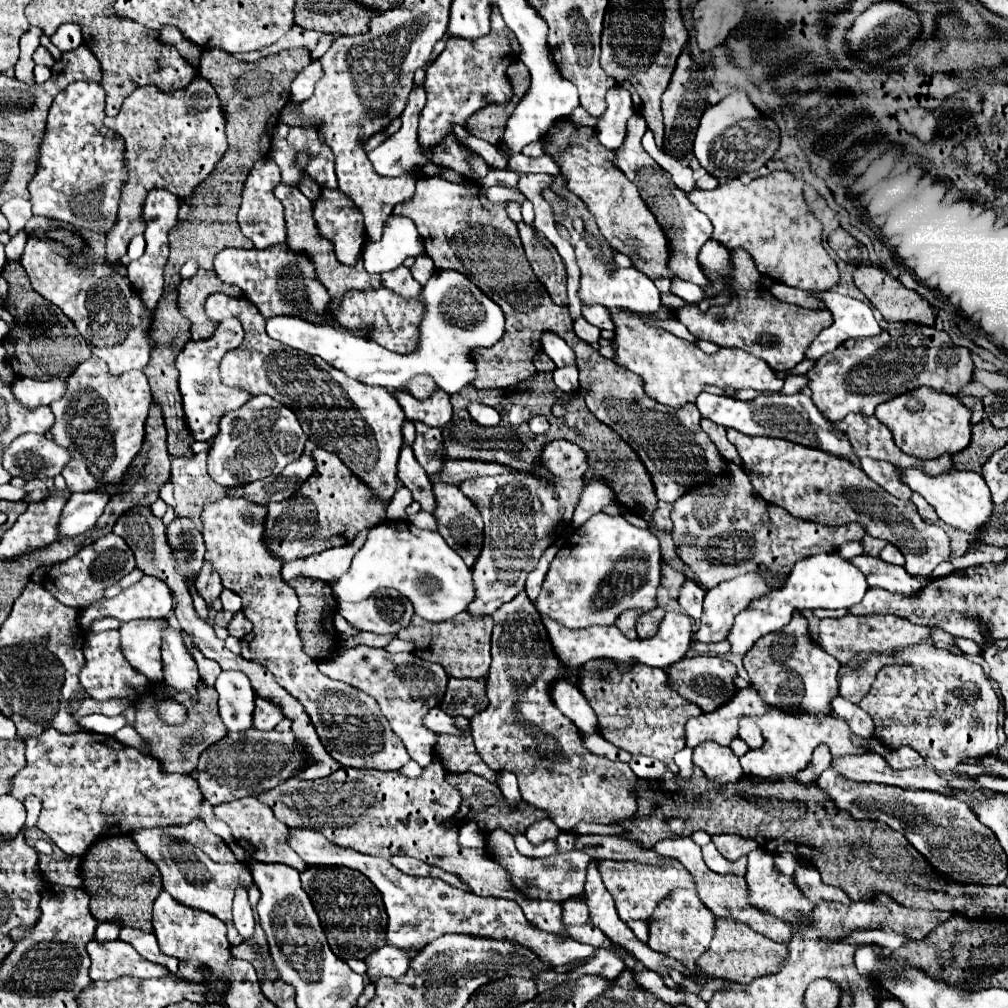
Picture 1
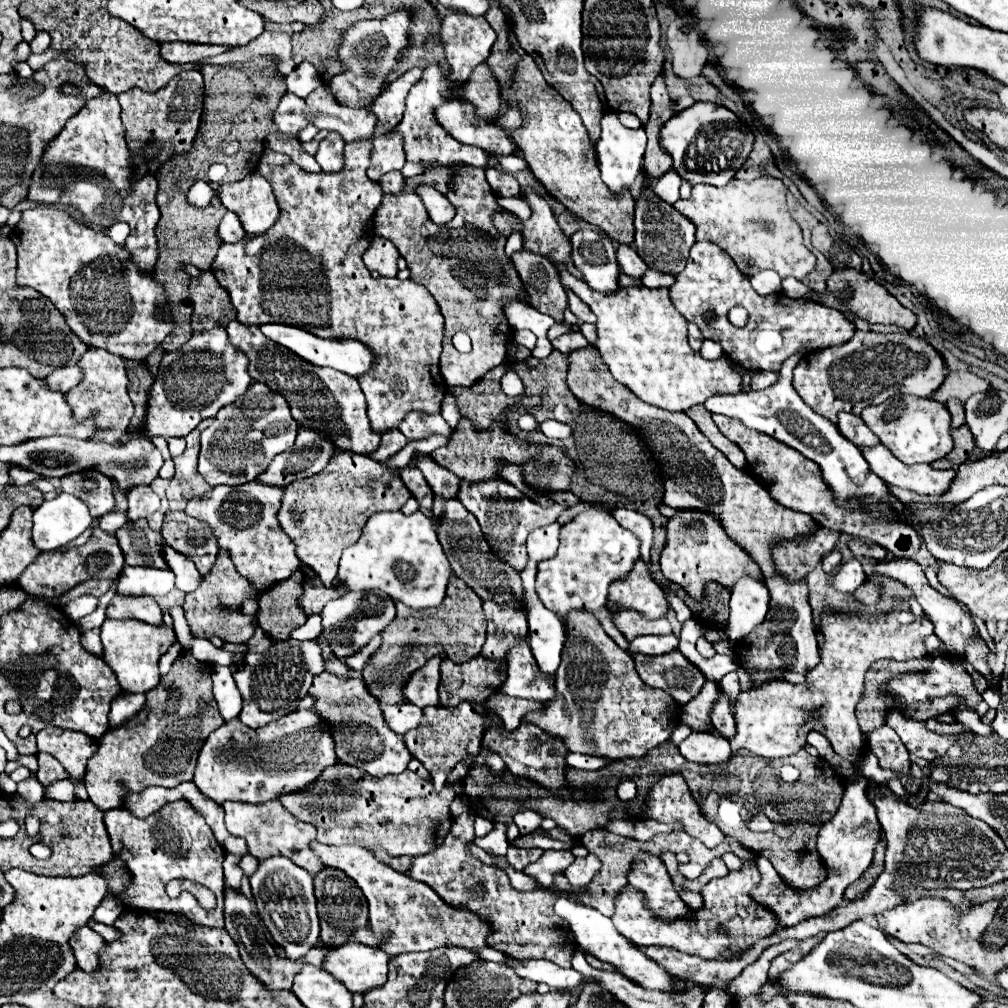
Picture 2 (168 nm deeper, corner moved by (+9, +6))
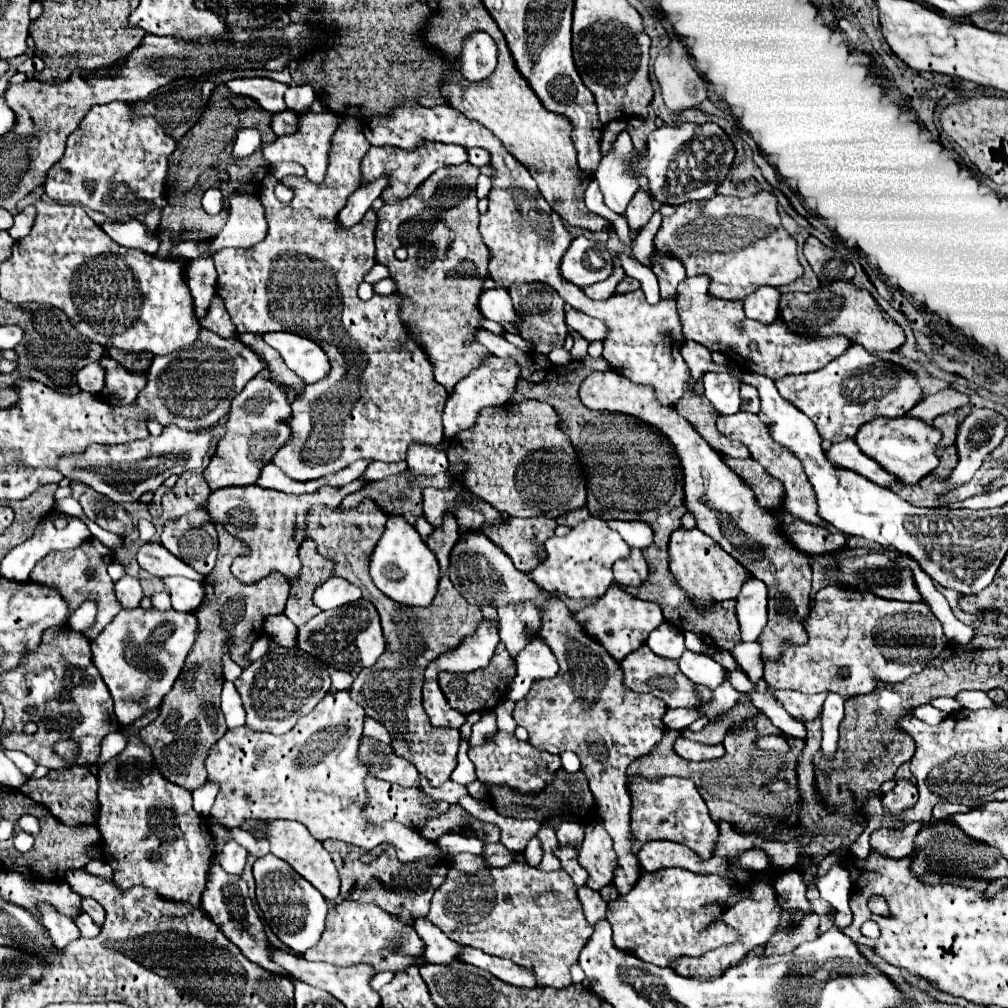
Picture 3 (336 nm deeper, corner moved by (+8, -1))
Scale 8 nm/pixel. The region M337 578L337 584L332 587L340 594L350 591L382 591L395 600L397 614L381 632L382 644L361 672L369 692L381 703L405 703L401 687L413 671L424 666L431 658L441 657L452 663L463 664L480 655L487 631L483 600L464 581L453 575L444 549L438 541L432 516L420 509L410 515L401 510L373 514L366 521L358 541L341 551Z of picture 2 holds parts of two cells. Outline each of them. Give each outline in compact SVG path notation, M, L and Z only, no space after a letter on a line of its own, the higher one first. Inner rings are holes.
M418 509L407 515L397 511L373 514L355 544L341 551L337 570L336 592L382 591L392 599L421 610L440 607L446 596L448 581L453 575L442 549L432 516Z
M455 575L448 581L446 596L440 607L416 610L398 601L395 605L397 614L381 632L382 644L378 652L372 655L361 672L369 692L385 704L405 703L401 687L412 672L424 666L429 659L441 657L463 664L479 656L487 631L483 600Z

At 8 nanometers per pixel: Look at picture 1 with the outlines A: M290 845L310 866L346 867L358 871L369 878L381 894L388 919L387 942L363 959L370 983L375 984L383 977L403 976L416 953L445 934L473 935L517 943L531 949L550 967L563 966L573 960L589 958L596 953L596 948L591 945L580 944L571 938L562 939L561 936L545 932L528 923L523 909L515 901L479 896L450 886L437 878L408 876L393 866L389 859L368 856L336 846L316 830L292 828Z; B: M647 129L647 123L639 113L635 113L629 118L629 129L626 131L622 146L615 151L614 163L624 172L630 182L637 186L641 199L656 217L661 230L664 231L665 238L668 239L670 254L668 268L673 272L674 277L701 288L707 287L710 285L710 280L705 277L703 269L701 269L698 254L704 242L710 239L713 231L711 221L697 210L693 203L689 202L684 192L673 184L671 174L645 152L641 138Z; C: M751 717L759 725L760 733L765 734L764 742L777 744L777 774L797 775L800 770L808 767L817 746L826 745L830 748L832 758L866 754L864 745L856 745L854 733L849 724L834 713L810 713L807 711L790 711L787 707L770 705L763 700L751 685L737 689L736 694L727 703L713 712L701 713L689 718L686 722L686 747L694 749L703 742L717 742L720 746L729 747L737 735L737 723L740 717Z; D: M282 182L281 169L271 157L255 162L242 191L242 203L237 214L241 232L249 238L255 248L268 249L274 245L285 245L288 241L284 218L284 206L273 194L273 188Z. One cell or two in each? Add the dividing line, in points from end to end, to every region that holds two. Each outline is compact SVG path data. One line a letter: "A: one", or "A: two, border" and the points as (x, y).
A: two, border (386, 945), (390, 944), (410, 952), (412, 950), (415, 953)
B: one
C: one
D: one

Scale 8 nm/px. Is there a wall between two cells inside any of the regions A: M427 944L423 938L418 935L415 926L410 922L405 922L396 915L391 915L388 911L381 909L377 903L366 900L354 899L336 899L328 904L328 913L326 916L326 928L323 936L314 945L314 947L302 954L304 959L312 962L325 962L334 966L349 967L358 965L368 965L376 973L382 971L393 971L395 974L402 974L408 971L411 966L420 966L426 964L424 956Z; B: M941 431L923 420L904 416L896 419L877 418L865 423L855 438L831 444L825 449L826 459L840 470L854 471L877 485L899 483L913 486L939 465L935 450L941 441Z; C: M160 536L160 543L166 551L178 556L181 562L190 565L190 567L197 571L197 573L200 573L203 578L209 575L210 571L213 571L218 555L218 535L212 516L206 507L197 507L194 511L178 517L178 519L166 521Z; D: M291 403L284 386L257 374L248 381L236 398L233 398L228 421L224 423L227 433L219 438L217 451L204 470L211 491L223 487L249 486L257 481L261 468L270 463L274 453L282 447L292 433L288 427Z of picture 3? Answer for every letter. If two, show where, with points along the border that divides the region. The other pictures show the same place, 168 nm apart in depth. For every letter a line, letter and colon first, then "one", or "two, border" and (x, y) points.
A: one
B: two, border (853, 439), (855, 445), (864, 454), (882, 466), (896, 482)
C: one
D: one

